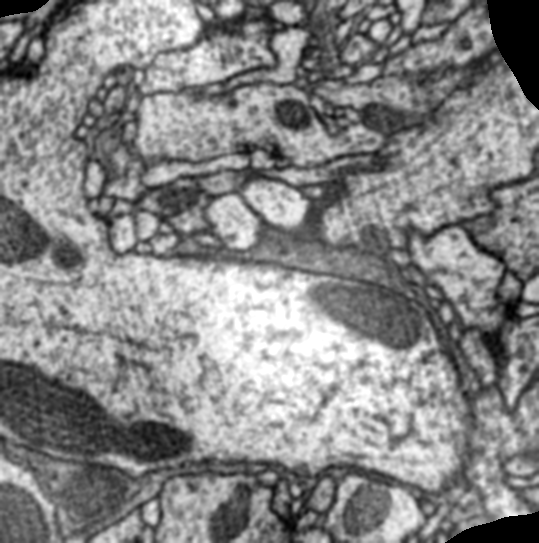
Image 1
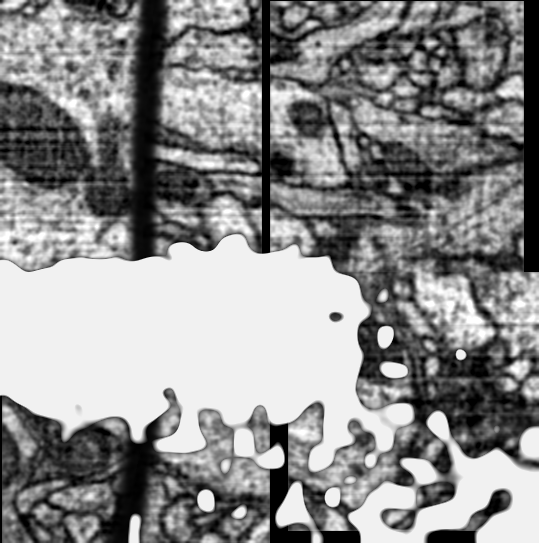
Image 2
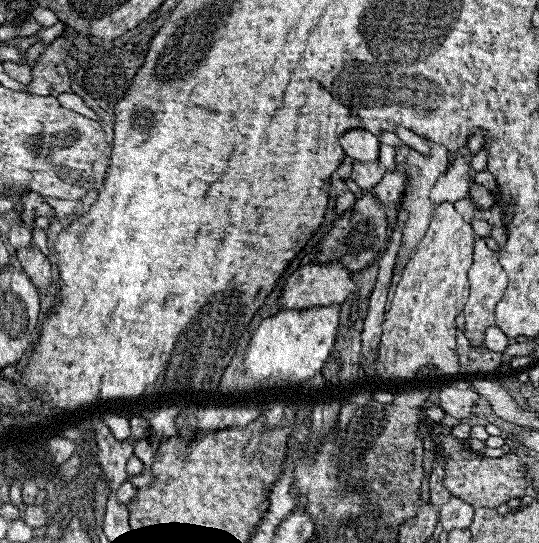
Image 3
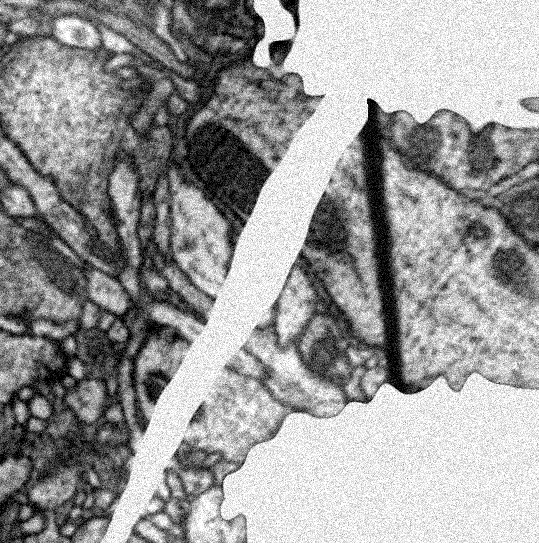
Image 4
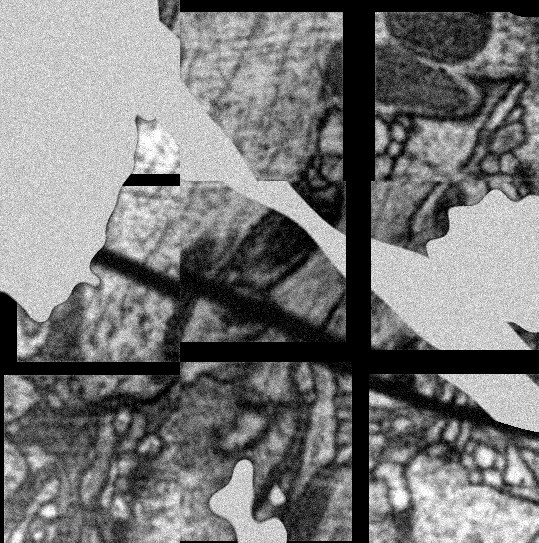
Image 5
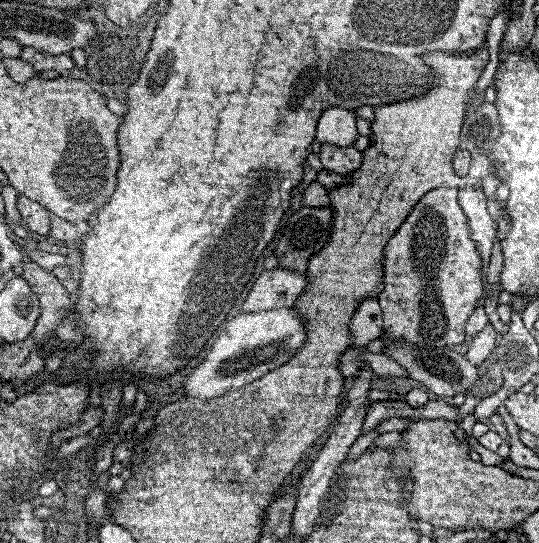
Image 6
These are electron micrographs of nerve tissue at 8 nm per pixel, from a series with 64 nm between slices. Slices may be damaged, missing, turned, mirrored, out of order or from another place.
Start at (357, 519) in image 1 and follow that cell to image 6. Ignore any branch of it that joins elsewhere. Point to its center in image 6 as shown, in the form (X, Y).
(15, 312)

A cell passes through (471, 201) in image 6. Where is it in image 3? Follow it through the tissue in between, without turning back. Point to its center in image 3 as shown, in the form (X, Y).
(487, 284)

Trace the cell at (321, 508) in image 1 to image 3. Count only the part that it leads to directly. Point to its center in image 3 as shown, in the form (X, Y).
(37, 265)

